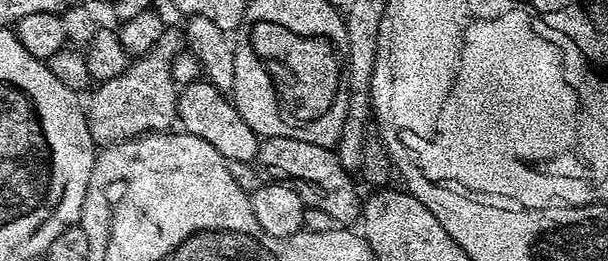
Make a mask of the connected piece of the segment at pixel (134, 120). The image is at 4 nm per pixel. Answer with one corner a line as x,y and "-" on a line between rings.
167,25
152,51
134,60
115,79
102,81
95,88
86,108
89,134
98,146
108,147
119,141
132,141
146,133
163,133
177,121
178,86
174,83
173,63
179,53
186,50
185,31
182,26

